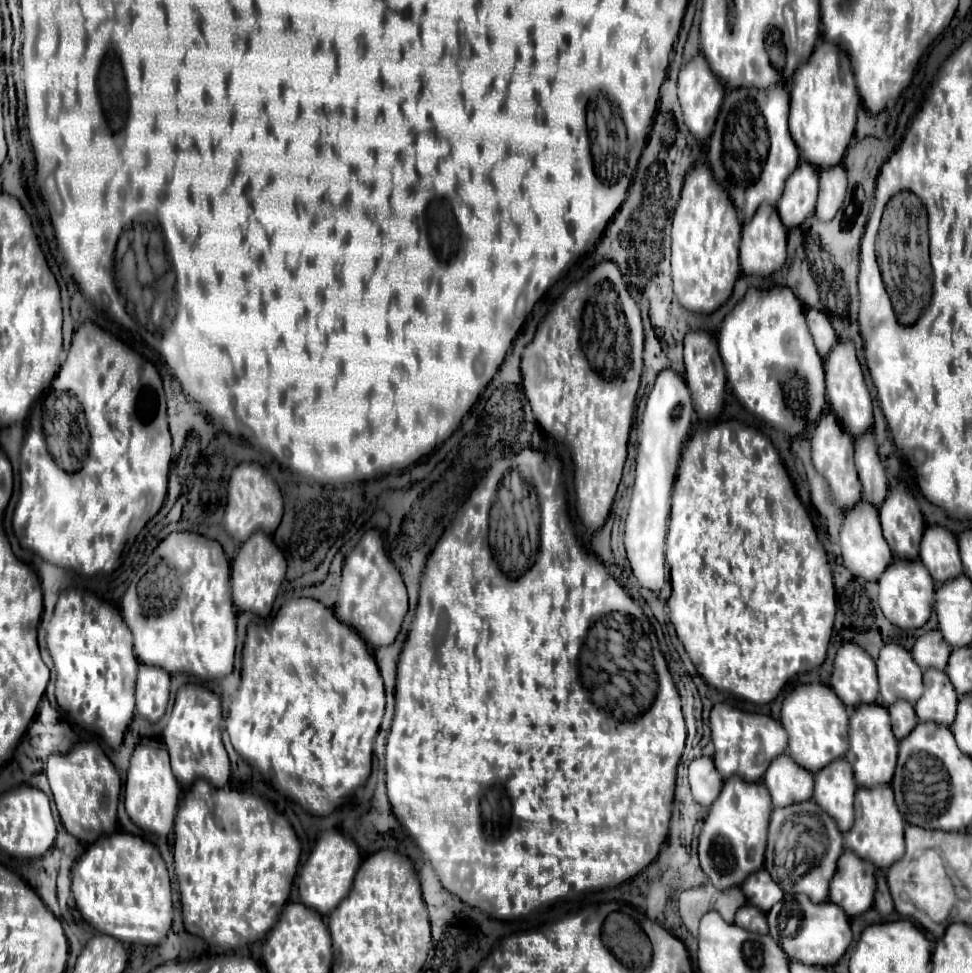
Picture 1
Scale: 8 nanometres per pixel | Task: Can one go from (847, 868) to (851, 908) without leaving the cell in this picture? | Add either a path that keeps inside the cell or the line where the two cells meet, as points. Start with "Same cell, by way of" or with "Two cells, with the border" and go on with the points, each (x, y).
Same cell, by way of (849, 904)

